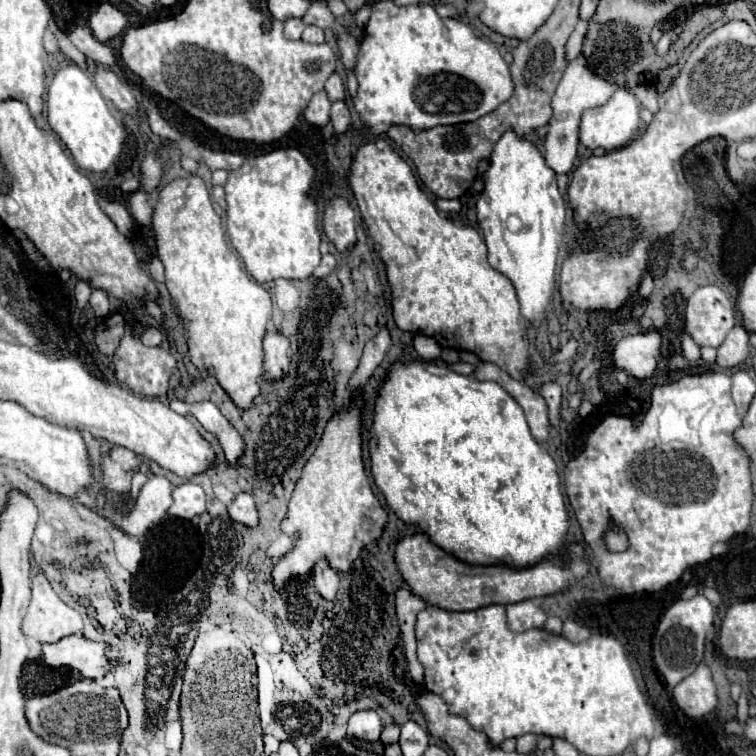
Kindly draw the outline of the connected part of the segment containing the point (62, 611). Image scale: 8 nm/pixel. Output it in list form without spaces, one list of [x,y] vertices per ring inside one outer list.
[[[43,574],[33,576],[33,606],[27,608],[23,618],[23,634],[39,640],[41,644],[51,644],[81,632],[81,614],[61,602]]]

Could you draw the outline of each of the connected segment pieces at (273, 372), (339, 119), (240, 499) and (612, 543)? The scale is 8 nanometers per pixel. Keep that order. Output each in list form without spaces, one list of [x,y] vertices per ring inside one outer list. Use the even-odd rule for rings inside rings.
[[[267,330],[263,336],[263,370],[273,380],[289,372],[289,340],[281,332]]]
[[[339,100],[339,102],[333,102],[331,104],[331,124],[333,124],[335,134],[345,134],[349,130],[351,112],[349,112],[347,102]]]
[[[241,492],[231,504],[229,504],[229,516],[235,522],[241,522],[249,528],[255,528],[259,524],[259,516],[257,516],[257,506],[251,494]]]
[[[611,526],[611,530],[607,532],[607,546],[609,546],[609,550],[611,552],[621,552],[621,550],[625,550],[627,548],[627,536],[623,534],[623,530],[619,530],[619,528],[615,528],[615,526]]]

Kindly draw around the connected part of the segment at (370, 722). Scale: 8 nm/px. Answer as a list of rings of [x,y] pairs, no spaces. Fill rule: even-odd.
[[[361,710],[349,718],[347,734],[353,738],[359,738],[363,742],[375,742],[375,740],[379,740],[381,728],[383,728],[383,724],[375,710]]]

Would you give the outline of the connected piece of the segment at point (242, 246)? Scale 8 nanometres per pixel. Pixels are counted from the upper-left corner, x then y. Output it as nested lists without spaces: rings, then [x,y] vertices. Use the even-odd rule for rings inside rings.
[[[279,148],[267,154],[249,156],[241,168],[229,172],[227,194],[227,232],[233,248],[245,262],[247,272],[257,282],[271,282],[277,278],[305,280],[321,260],[319,252],[319,210],[307,196],[313,182],[313,166],[297,148]]]

